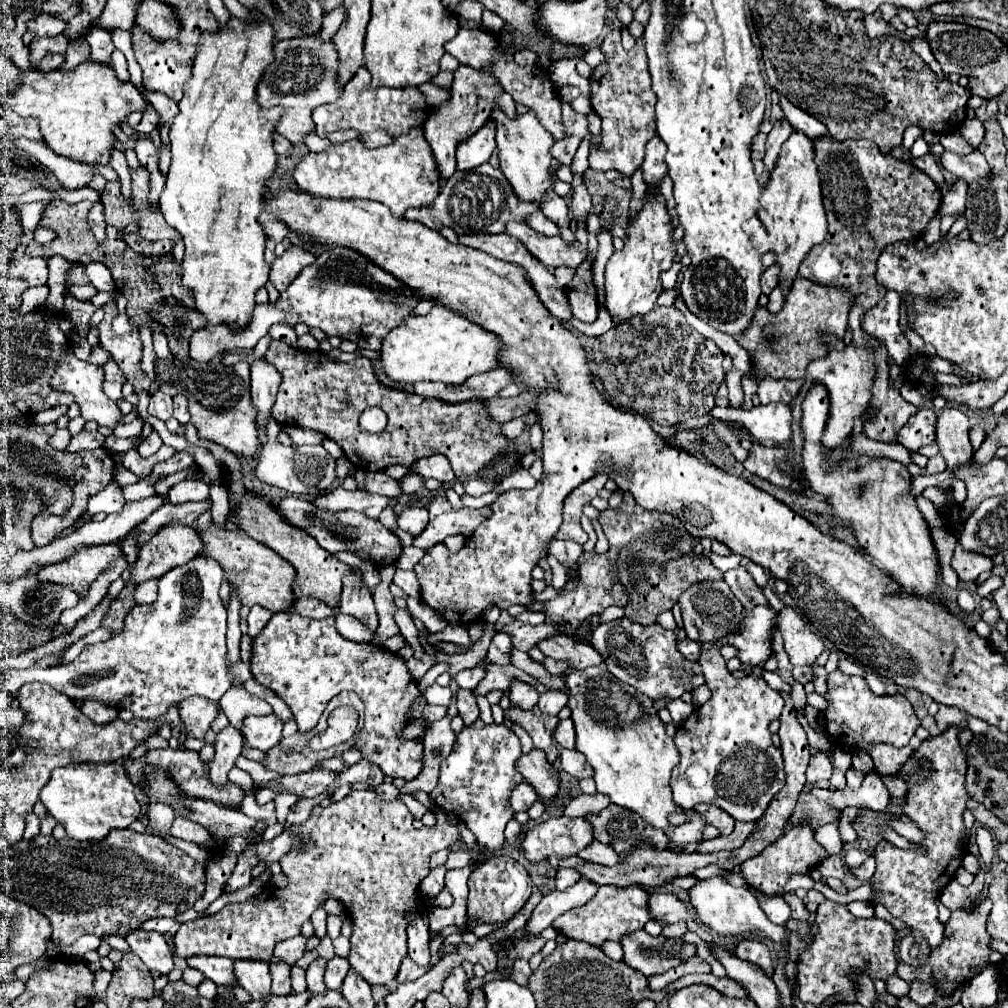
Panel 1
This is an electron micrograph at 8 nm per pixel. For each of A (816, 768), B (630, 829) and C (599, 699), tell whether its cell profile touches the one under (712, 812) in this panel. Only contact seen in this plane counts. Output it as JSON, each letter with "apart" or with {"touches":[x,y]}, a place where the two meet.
{"A":"apart","B":"apart","C":{"touches":[700,815]}}

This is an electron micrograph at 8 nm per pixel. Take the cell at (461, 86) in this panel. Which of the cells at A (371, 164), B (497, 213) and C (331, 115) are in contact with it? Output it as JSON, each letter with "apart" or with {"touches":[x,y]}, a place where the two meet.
{"A":{"touches":[432,154]},"B":{"touches":[448,178]},"C":{"touches":[426,118]}}

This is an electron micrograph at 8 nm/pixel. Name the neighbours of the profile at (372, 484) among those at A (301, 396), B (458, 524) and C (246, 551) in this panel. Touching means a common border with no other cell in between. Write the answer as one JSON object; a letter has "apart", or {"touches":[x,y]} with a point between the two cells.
{"A":{"touches":[376,472]},"B":"apart","C":"apart"}

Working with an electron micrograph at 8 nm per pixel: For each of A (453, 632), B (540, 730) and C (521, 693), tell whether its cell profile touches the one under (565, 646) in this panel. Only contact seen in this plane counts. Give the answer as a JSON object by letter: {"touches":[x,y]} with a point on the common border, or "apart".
{"A":"apart","B":"apart","C":"apart"}

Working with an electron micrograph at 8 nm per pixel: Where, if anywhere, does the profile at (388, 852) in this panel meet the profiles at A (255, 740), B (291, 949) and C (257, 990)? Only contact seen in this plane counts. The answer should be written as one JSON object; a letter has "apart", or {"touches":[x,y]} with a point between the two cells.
{"A":"apart","B":{"touches":[283,940]},"C":{"touches":[252,959]}}

